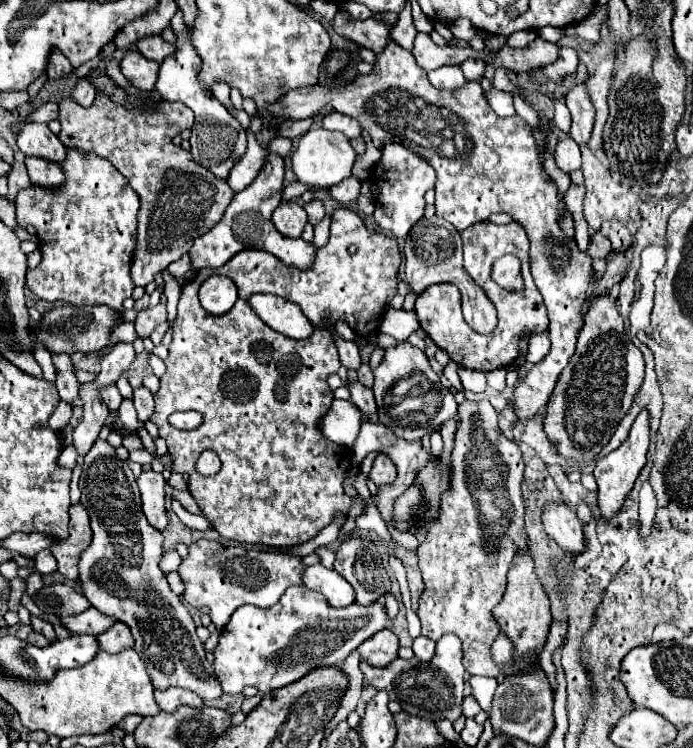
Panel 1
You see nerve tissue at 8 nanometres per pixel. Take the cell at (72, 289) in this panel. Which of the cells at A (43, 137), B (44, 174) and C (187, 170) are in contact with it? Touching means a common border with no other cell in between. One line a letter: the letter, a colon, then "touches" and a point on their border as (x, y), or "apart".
A: touches (64, 156)
B: touches (53, 186)
C: touches (133, 191)

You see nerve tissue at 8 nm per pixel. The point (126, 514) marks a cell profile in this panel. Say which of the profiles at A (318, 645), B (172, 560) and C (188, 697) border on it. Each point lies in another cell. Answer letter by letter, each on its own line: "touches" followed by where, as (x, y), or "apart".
A: touches (217, 678)
B: touches (160, 561)
C: touches (185, 689)

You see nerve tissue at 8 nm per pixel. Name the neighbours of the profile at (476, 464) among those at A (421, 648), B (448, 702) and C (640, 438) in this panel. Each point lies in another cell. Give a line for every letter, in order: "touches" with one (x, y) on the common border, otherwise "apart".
A: touches (428, 637)
B: touches (461, 644)
C: apart

